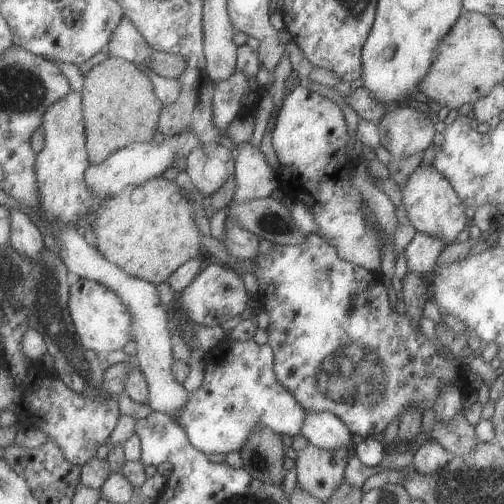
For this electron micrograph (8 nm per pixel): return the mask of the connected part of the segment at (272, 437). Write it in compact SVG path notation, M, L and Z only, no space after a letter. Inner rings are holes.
M257 423L238 453L242 467L251 478L280 486L286 474L282 468L283 450L280 436Z

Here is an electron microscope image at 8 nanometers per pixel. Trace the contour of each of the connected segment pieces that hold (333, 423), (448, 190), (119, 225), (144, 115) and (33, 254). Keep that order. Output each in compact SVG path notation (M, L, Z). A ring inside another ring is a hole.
M305 412L300 435L315 448L323 450L353 447L349 429L328 412Z
M418 166L400 187L401 204L405 208L407 218L414 230L421 234L435 236L447 246L456 242L456 238L469 224L470 220L465 217L465 206L455 194L449 181L432 166Z
M163 177L151 178L142 185L126 186L121 192L104 197L103 202L99 203L99 210L93 212L91 226L96 236L96 249L111 263L115 263L115 266L126 271L126 274L157 285L167 280L174 270L188 260L207 260L202 247L199 246L202 235L194 222L192 205L193 200L184 196L181 187L173 180L168 181Z
M108 57L84 74L81 89L83 122L87 122L90 165L101 164L111 153L137 142L150 142L157 128L162 104L155 96L151 80L135 63Z
M11 210L11 245L19 254L29 256L31 260L41 260L45 247L45 238L35 221L23 210Z

